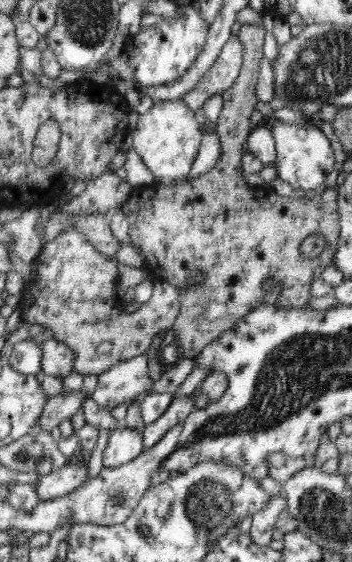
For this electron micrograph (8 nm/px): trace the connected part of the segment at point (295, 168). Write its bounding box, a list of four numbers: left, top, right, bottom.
[268,119,335,194]

